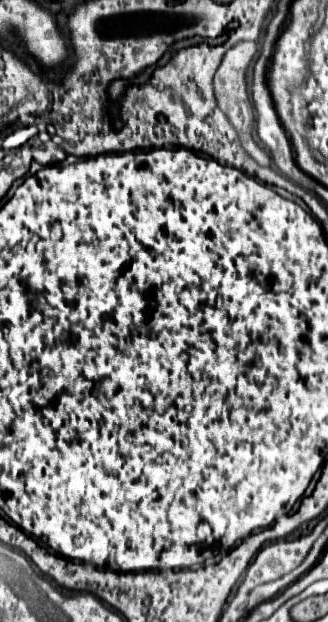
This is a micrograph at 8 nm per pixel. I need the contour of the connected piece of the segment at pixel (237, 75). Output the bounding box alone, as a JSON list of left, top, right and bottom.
[214,42,270,166]

